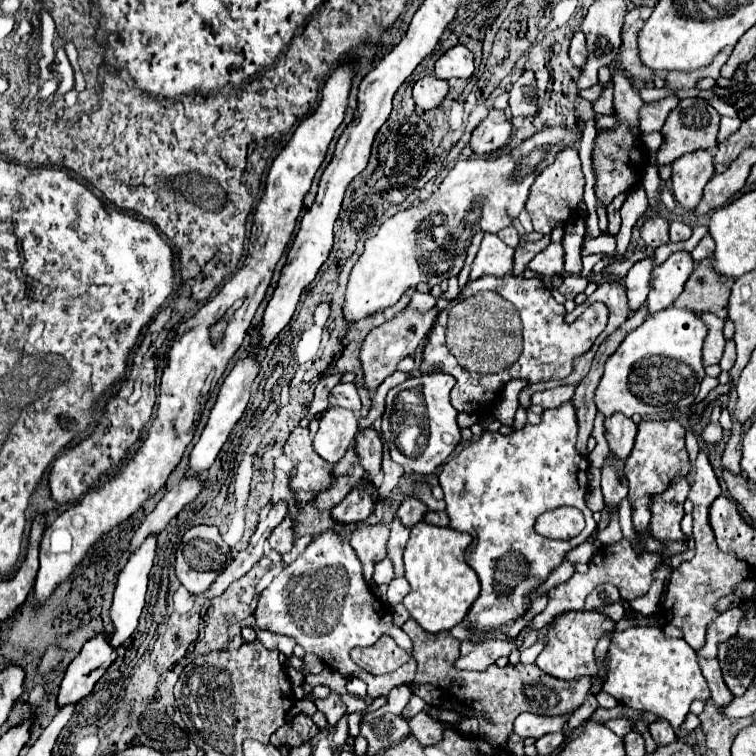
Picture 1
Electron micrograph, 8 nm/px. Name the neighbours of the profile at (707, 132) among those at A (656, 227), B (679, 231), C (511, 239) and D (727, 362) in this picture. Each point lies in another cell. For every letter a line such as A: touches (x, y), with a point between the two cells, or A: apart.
A: apart
B: apart
C: apart
D: apart

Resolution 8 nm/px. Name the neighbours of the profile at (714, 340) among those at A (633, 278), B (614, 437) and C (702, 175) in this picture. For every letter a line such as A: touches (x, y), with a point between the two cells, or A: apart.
A: apart
B: apart
C: apart

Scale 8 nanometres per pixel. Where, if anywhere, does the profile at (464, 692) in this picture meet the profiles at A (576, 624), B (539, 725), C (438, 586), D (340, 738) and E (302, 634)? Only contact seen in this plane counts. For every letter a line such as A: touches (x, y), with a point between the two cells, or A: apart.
A: touches (558, 677)
B: touches (536, 714)
C: touches (427, 630)
D: apart
E: touches (409, 637)

